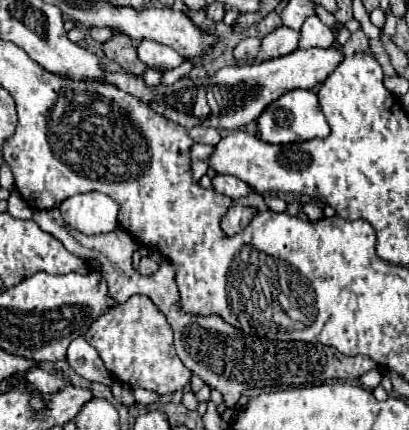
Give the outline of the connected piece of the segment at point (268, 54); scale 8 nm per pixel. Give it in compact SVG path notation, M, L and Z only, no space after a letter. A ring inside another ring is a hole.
M277 27L275 31L263 37L257 61L267 61L267 59L275 59L275 57L293 53L299 45L299 39L301 39L301 31L295 31L289 27Z

